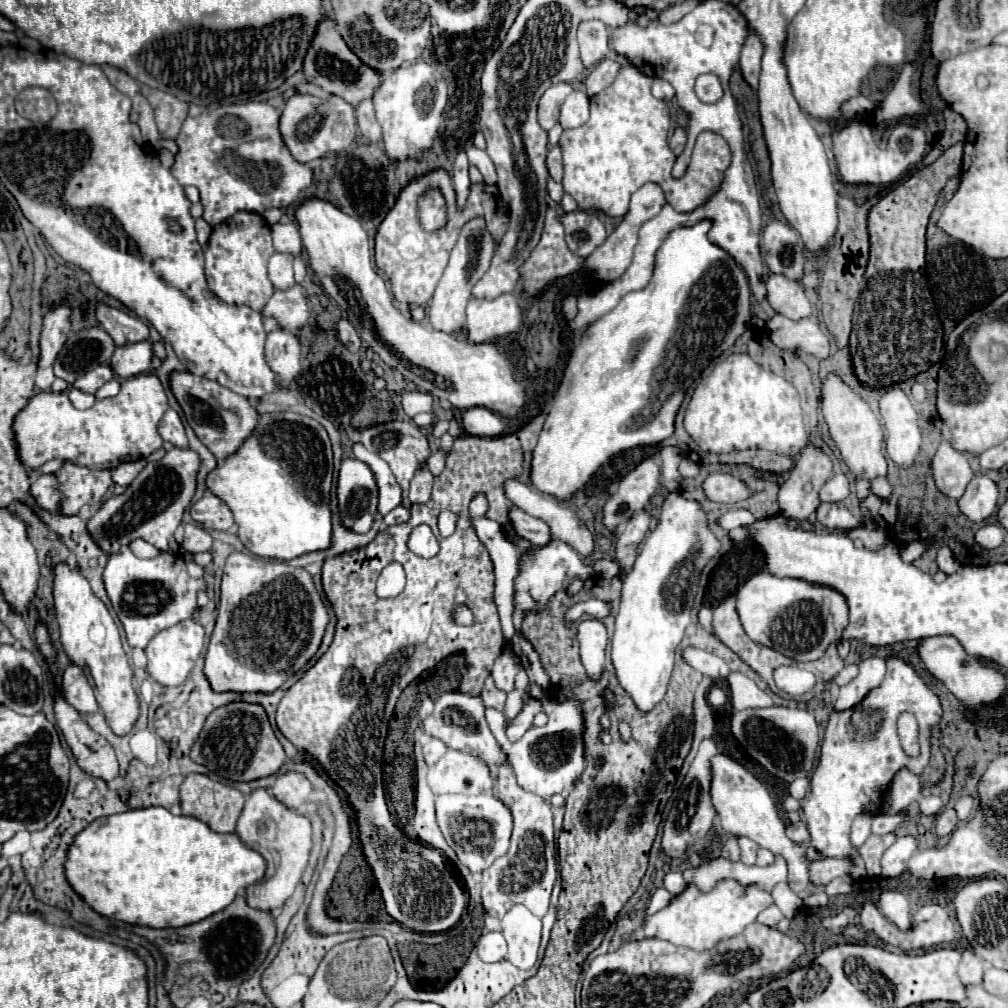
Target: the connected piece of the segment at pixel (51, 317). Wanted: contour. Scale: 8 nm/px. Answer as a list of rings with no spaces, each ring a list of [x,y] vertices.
[[[66,305],[58,307],[56,311],[50,311],[44,317],[42,333],[40,333],[40,357],[38,357],[38,369],[50,367],[56,361],[56,355],[60,353],[66,337],[70,331],[70,309]]]

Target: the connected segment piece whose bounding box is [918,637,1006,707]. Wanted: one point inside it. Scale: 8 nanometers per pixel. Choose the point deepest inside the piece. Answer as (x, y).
(966, 678)

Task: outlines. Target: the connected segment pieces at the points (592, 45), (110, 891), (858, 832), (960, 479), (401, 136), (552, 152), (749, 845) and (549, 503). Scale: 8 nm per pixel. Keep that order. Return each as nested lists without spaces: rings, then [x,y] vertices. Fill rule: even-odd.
[[[582,21],[578,27],[580,59],[586,69],[598,65],[608,55],[608,29],[602,21]]]
[[[146,807],[100,817],[76,835],[64,863],[70,887],[100,915],[142,927],[184,927],[228,907],[240,889],[260,881],[266,861],[234,833],[214,833],[196,817],[176,817],[164,807]]]
[[[862,811],[862,813],[854,819],[854,823],[852,823],[852,835],[850,835],[854,847],[860,847],[860,845],[868,839],[872,817],[874,817],[874,815],[872,815],[870,811]]]
[[[948,441],[940,443],[932,459],[932,473],[936,487],[952,499],[960,499],[966,485],[974,477],[974,471],[970,469],[964,453],[956,451]]]
[[[412,63],[382,77],[372,103],[376,119],[384,129],[384,149],[390,159],[420,159],[422,151],[432,147],[438,133],[442,111],[446,107],[448,93],[444,77],[428,63]]]
[[[558,145],[548,149],[546,165],[548,165],[548,171],[550,171],[550,175],[554,177],[554,181],[560,183],[560,181],[562,181],[562,149],[560,149]]]
[[[740,837],[740,851],[742,851],[742,863],[746,863],[746,865],[752,865],[754,863],[754,859],[756,859],[756,849],[758,849],[758,845],[754,845],[748,837]]]
[[[518,479],[506,481],[506,483],[504,483],[504,493],[506,493],[506,499],[512,501],[516,507],[520,507],[520,509],[526,511],[528,515],[538,517],[538,519],[542,519],[544,523],[548,523],[552,537],[556,537],[556,539],[572,545],[582,557],[592,557],[592,555],[594,555],[594,535],[590,533],[590,529],[586,527],[586,523],[584,523],[570,507],[560,505],[554,497],[546,497],[546,495],[542,495],[542,493],[536,491],[536,489],[532,491],[528,485],[520,483]]]

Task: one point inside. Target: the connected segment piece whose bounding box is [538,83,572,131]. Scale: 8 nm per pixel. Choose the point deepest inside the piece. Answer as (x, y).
(549, 107)

